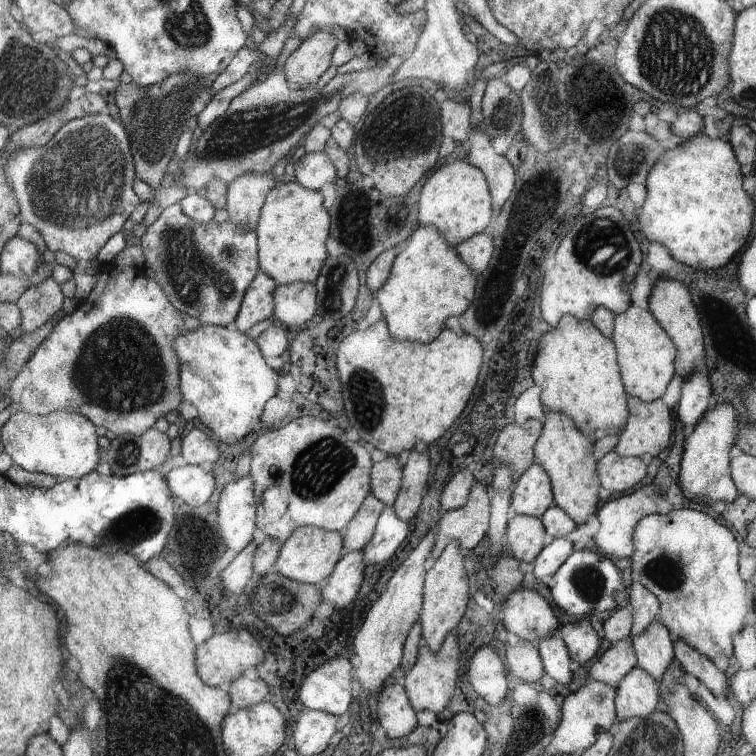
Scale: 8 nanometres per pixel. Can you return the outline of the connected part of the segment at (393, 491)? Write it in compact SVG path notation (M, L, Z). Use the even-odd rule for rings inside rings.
M389 456L373 468L373 496L383 500L387 506L393 506L403 488L405 470L397 462L397 456Z

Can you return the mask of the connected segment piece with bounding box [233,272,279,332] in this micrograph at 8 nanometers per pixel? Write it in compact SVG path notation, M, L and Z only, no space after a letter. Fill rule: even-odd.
M261 272L259 278L255 278L251 288L247 290L239 318L233 322L233 328L239 328L241 332L249 332L261 320L275 316L277 288L279 288L279 282L271 278L267 272Z

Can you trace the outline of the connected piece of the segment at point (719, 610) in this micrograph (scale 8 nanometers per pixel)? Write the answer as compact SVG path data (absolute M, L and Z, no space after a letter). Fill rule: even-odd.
M669 510L667 514L643 516L635 524L633 532L633 554L631 554L631 574L637 584L643 584L659 602L659 620L669 630L671 640L683 640L697 648L707 658L717 658L725 654L731 658L733 634L743 630L745 614L749 614L751 604L745 596L745 582L741 582L737 572L737 542L733 534L711 516L693 510Z

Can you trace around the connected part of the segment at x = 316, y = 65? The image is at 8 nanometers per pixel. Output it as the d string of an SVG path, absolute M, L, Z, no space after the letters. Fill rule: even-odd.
M317 32L305 40L285 62L287 84L291 88L317 88L321 76L333 66L335 50L339 48L339 36L331 32Z

